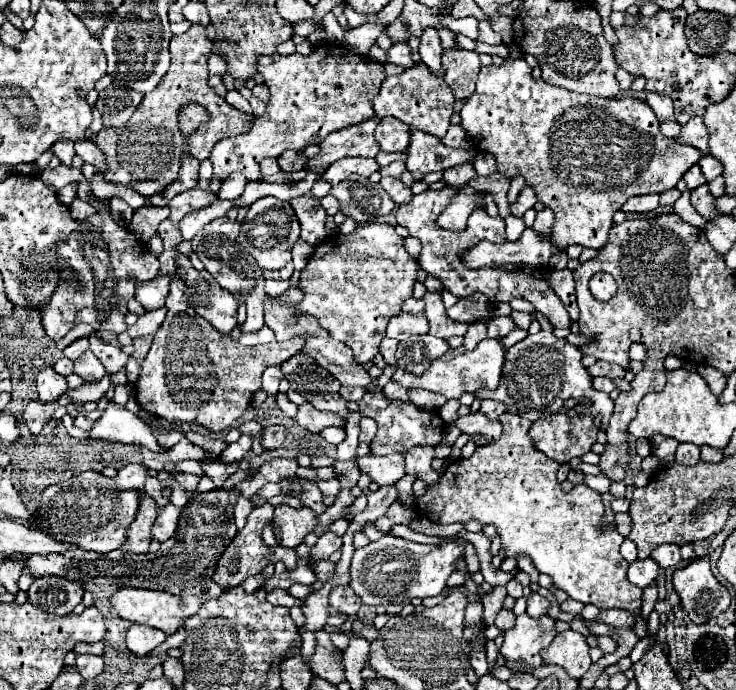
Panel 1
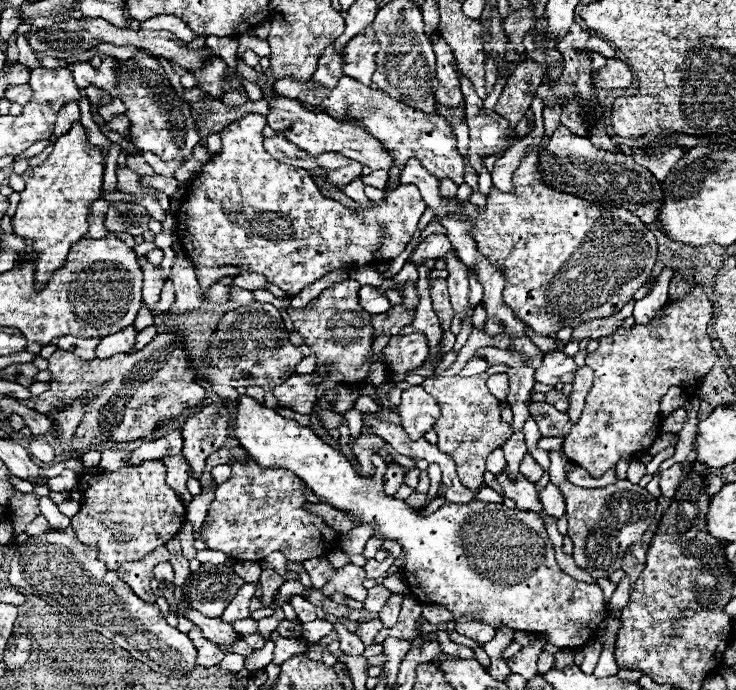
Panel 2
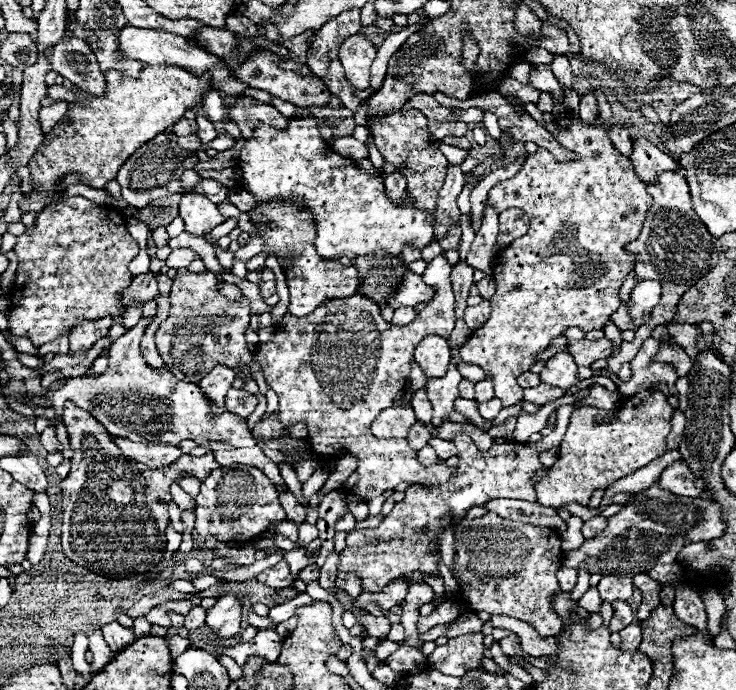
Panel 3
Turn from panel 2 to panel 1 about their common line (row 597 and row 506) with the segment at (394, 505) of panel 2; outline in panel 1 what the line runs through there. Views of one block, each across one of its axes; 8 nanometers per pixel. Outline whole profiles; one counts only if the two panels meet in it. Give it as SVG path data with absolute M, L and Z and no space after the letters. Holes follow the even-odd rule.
M504 412L498 420L504 426L502 438L478 446L466 460L448 464L440 480L428 484L426 492L416 498L416 512L442 524L466 524L468 520L478 520L482 526L492 524L498 530L498 536L502 536L500 542L506 558L526 554L538 572L550 574L554 584L568 592L570 598L598 608L638 612L642 590L632 586L626 578L628 562L620 556L624 538L614 526L606 532L600 532L598 528L604 514L602 496L588 486L576 486L570 492L562 492L556 480L560 464L536 450L532 438L528 438L532 420L512 412Z

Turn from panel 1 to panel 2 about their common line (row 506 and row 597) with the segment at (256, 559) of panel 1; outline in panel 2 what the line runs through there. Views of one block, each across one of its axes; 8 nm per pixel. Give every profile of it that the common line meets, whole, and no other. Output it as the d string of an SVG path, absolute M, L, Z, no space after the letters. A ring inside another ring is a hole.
M262 570L260 576L260 584L262 584L262 594L260 594L260 602L264 606L270 606L274 602L274 594L278 592L278 588L282 586L282 576L276 570Z

